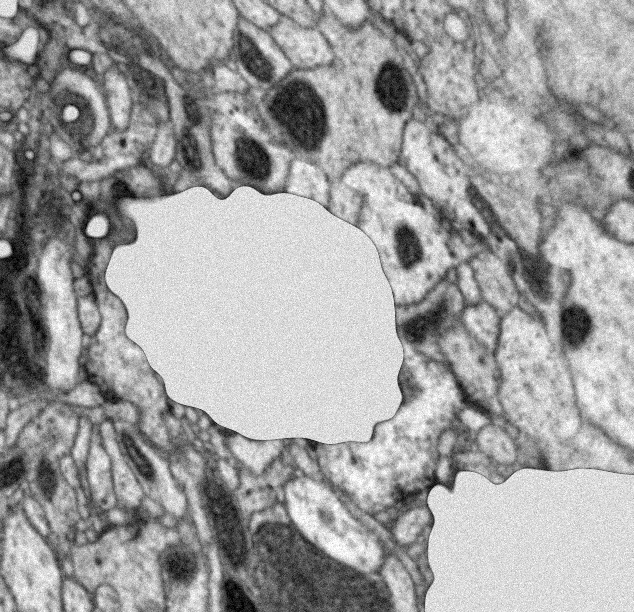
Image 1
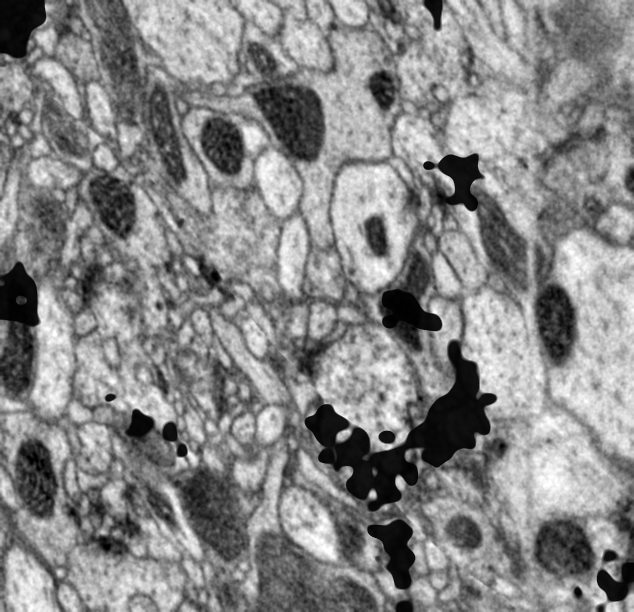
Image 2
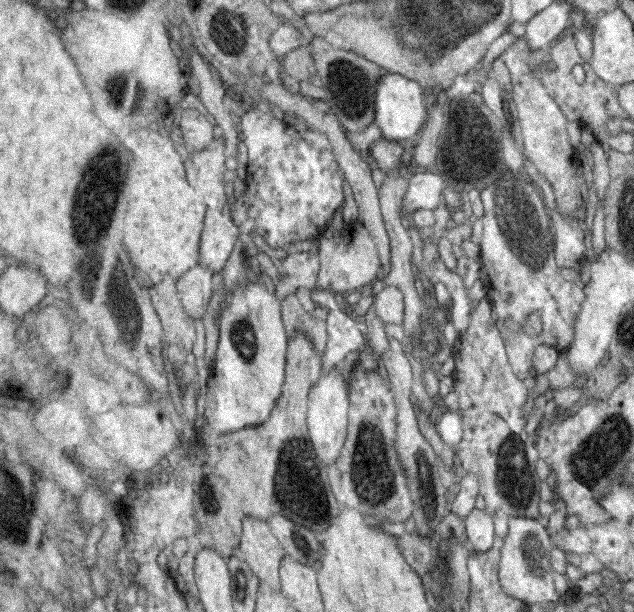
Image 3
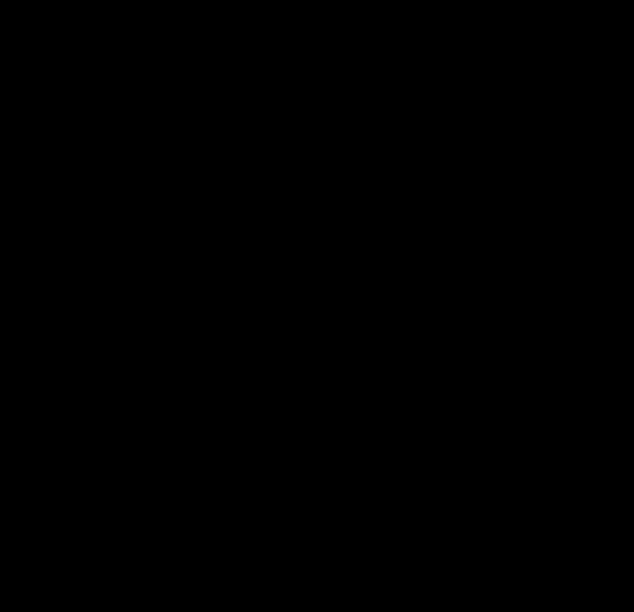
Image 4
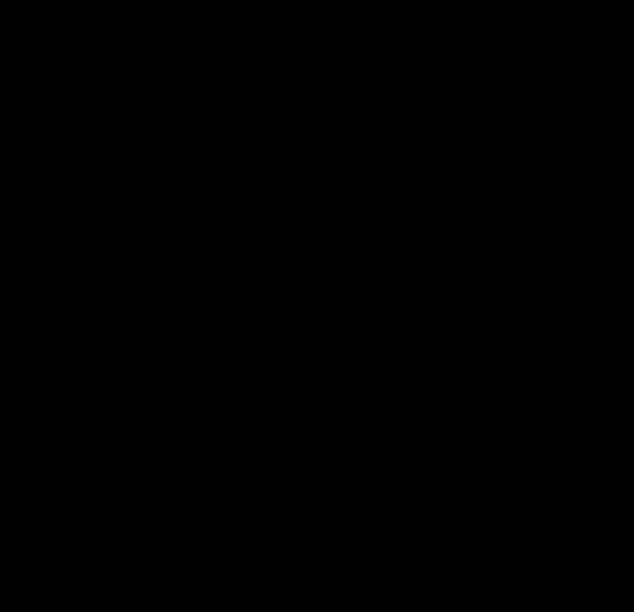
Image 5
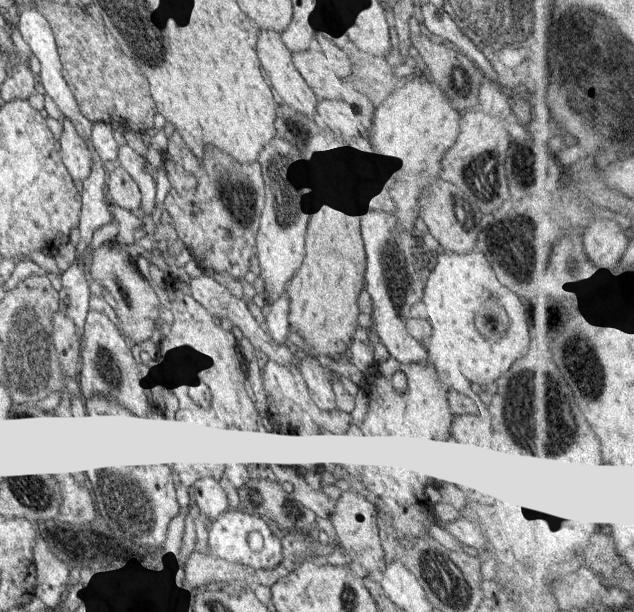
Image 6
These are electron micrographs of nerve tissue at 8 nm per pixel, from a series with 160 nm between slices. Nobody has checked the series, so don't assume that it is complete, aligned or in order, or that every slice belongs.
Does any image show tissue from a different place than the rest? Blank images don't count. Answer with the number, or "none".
none

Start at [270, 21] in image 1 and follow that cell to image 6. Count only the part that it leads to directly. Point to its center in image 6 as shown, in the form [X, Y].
[275, 57]

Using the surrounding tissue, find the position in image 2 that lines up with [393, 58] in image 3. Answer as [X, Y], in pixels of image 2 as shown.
[308, 573]

